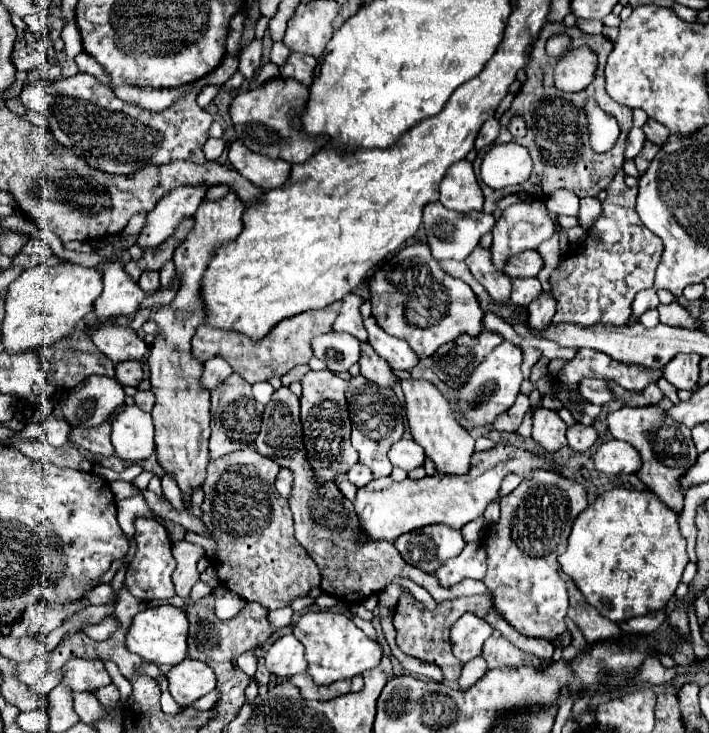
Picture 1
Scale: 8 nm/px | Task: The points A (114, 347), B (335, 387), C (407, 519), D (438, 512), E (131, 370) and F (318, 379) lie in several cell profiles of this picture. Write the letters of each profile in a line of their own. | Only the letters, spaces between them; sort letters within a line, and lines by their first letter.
A
B F
C D
E

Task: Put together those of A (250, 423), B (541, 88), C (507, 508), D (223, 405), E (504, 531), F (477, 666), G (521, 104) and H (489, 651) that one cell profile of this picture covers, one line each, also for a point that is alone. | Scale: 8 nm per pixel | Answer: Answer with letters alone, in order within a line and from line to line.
A D
B G
C E
F
H

